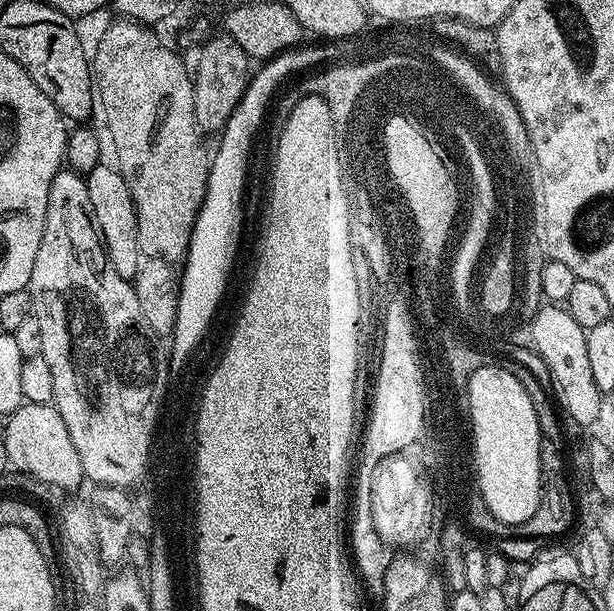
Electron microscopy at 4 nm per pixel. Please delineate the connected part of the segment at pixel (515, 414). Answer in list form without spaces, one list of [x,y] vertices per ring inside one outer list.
[[[502,363],[482,365],[474,371],[468,395],[476,430],[476,471],[482,472],[480,495],[484,495],[488,510],[493,510],[501,523],[522,521],[522,517],[534,513],[540,495],[538,469],[543,435],[532,399]]]

